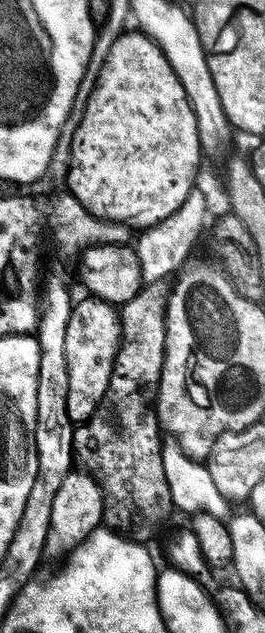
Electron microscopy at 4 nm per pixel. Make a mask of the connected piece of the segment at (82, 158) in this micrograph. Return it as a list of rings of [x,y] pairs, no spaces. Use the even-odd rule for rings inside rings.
[[[123,33],[112,42],[114,44],[111,45],[110,52],[106,55],[106,64],[103,65],[102,72],[98,75],[98,84],[95,85],[94,93],[86,105],[86,113],[82,119],[82,125],[74,135],[74,145],[72,144],[70,149],[70,171],[67,173],[65,182],[68,186],[70,185],[68,187],[69,194],[74,195],[76,201],[80,201],[80,205],[90,211],[96,218],[112,223],[129,225],[134,229],[136,227],[149,229],[154,228],[168,218],[177,216],[180,212],[178,210],[189,201],[190,194],[192,196],[195,194],[195,183],[199,168],[204,163],[204,152],[202,150],[200,133],[197,132],[197,110],[192,102],[192,95],[186,91],[181,79],[179,79],[169,63],[168,57],[154,40],[143,33],[135,34]]]

